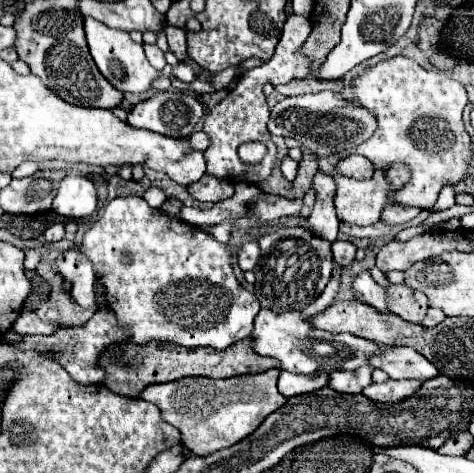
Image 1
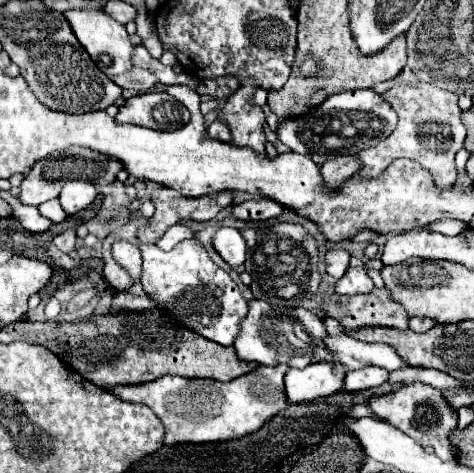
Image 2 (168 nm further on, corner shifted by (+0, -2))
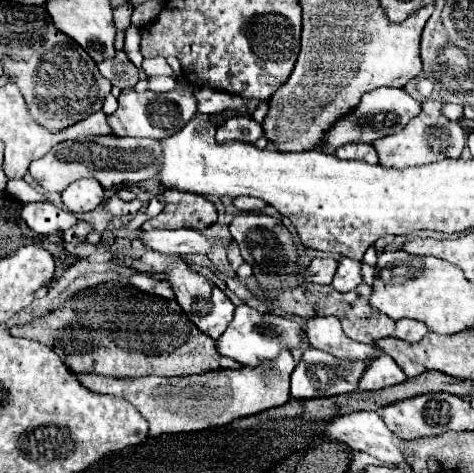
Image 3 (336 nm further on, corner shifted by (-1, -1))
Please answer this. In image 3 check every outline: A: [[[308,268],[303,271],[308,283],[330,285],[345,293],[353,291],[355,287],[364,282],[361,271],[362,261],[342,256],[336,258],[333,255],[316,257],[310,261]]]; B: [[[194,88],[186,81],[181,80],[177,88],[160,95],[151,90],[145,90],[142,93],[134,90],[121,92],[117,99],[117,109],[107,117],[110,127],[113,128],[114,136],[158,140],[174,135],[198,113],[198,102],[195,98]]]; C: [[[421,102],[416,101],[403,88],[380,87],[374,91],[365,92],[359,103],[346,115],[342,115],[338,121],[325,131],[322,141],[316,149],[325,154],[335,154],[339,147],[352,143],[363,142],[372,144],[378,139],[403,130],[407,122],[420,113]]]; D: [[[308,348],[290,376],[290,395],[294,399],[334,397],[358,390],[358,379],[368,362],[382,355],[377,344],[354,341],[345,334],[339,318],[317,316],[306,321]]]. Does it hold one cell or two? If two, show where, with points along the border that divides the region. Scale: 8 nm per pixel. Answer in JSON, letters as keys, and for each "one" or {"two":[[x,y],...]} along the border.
{"A":{"two":[[338,258],[338,265],[331,283]]},"B":"one","C":"one","D":{"two":[[308,346],[323,350],[338,358],[367,362]]}}

